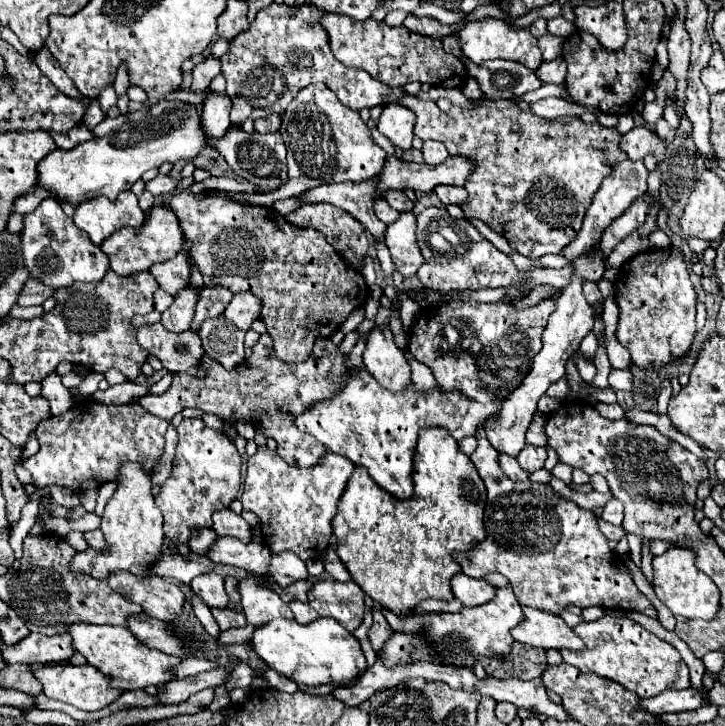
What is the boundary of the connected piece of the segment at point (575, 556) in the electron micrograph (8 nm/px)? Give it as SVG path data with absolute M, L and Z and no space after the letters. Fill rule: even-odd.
M479 430L477 440L479 446L471 454L471 462L487 488L487 536L475 548L455 554L463 574L483 578L491 572L499 572L513 586L521 606L551 614L559 614L573 604L579 608L601 606L635 610L657 618L657 610L637 590L623 558L607 546L607 538L601 534L593 512L575 506L575 502L563 502L547 484L513 482L501 474L497 464L499 452L489 444L485 432Z

